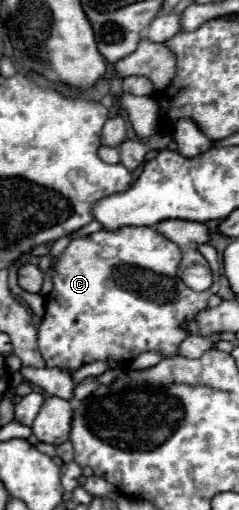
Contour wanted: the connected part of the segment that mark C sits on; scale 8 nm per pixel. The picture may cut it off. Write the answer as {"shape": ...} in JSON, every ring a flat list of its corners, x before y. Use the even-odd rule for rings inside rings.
{"shape":[[121,227,117,231,97,231,87,237,73,239,63,255,55,261,53,273,53,291,47,297,45,315,37,331,39,351,47,363,47,367,57,367,67,373,75,373,81,365,93,361,117,361,117,363,131,363,137,355,145,351,155,351,161,357,179,355,179,345,191,331,185,327,185,321,191,321,201,311,209,309,209,297,219,291,221,279,221,265,217,257,217,249,213,245,201,245,199,249,203,257,207,257,211,271,213,271,213,285,197,293,189,289,179,277,177,267,181,261,179,247,163,237,155,227]]}

